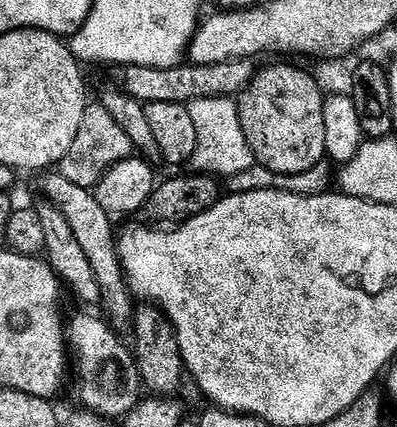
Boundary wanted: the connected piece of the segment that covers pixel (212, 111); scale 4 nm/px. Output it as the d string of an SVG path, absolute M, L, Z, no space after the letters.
M233 98L194 100L187 106L195 124L197 147L193 152L191 170L198 175L229 179L252 167L256 162L254 152L248 147L239 119L238 104Z

